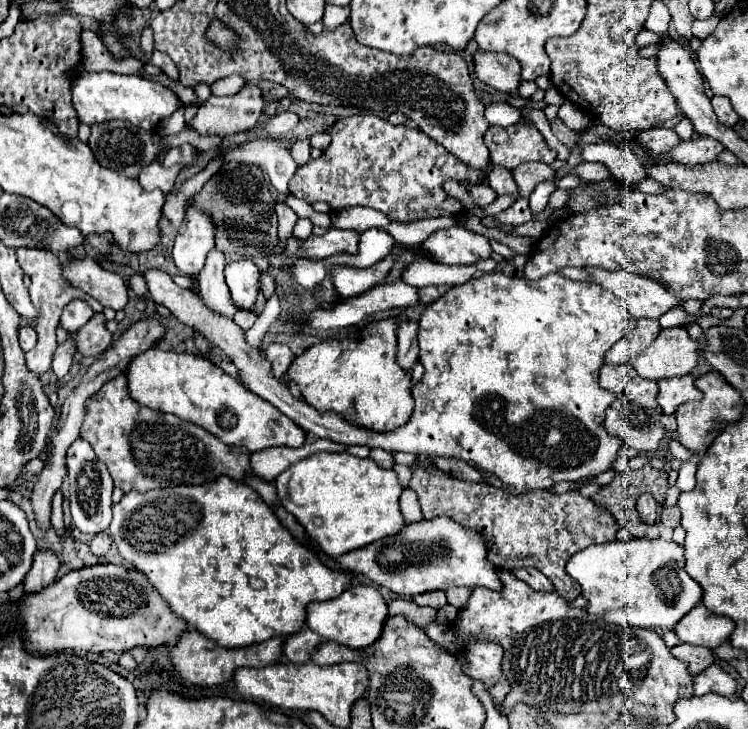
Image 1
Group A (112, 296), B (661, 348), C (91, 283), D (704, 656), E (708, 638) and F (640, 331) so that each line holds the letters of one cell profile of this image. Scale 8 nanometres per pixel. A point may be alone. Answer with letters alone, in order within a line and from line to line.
A C
B
D
E
F

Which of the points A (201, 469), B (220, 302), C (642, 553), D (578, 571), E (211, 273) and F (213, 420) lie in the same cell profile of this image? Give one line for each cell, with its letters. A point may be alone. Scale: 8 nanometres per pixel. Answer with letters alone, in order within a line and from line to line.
A
B E
C D
F

